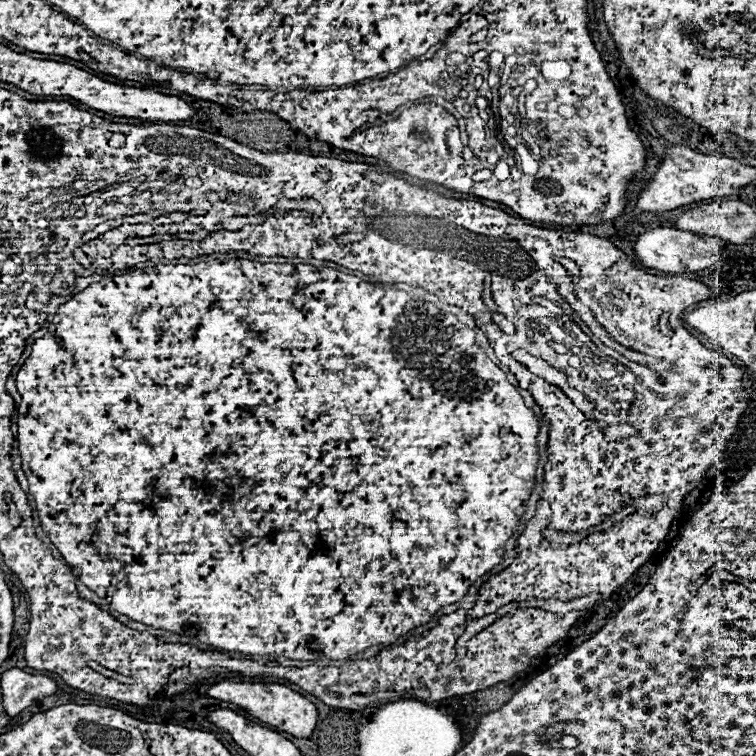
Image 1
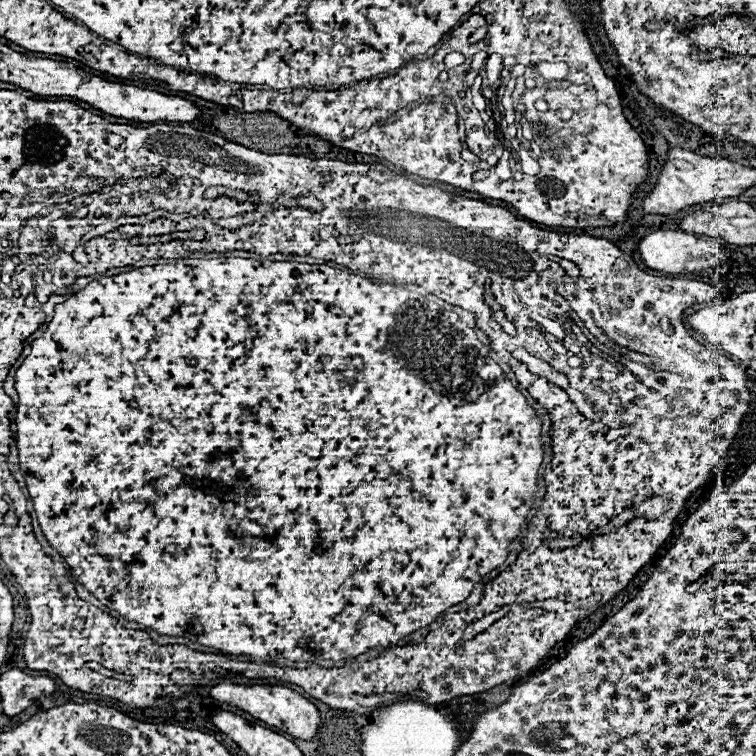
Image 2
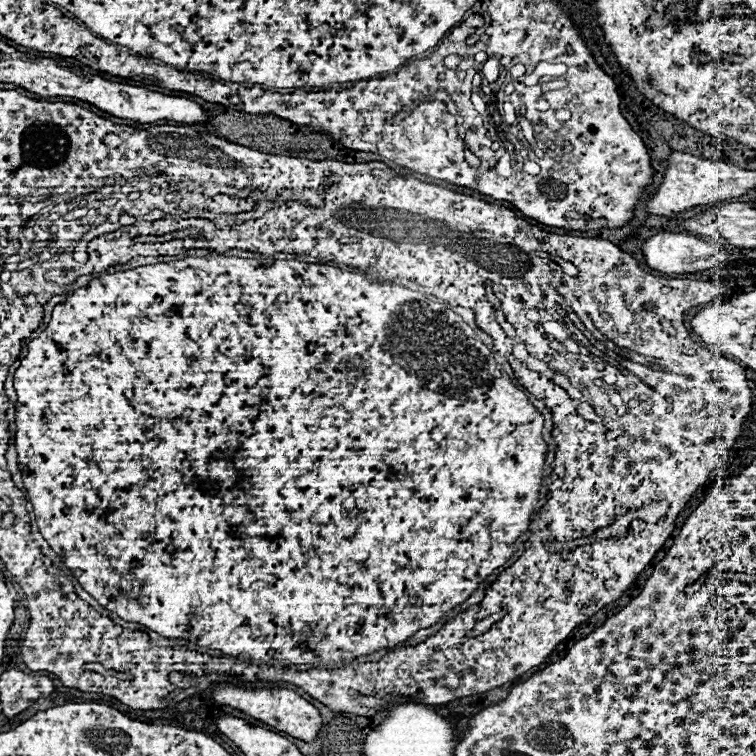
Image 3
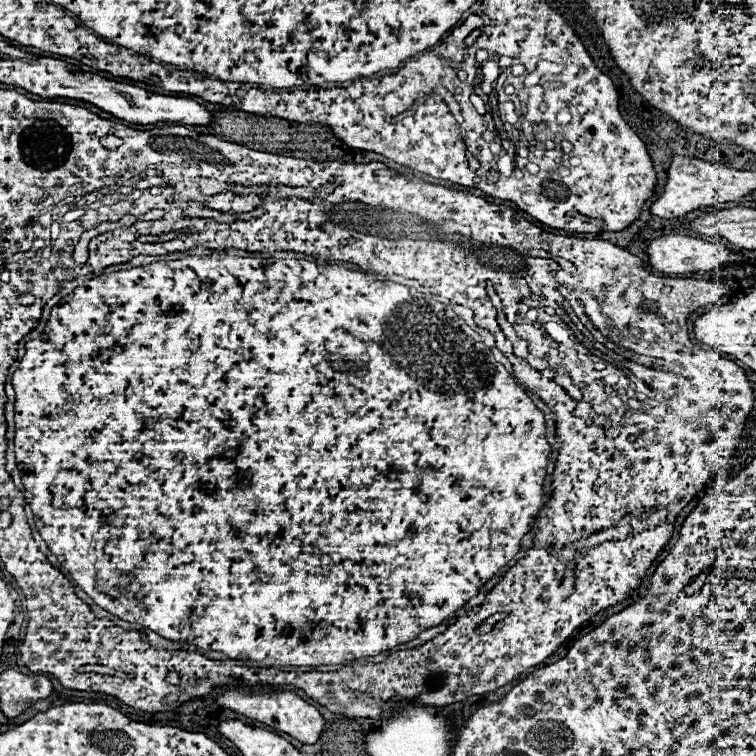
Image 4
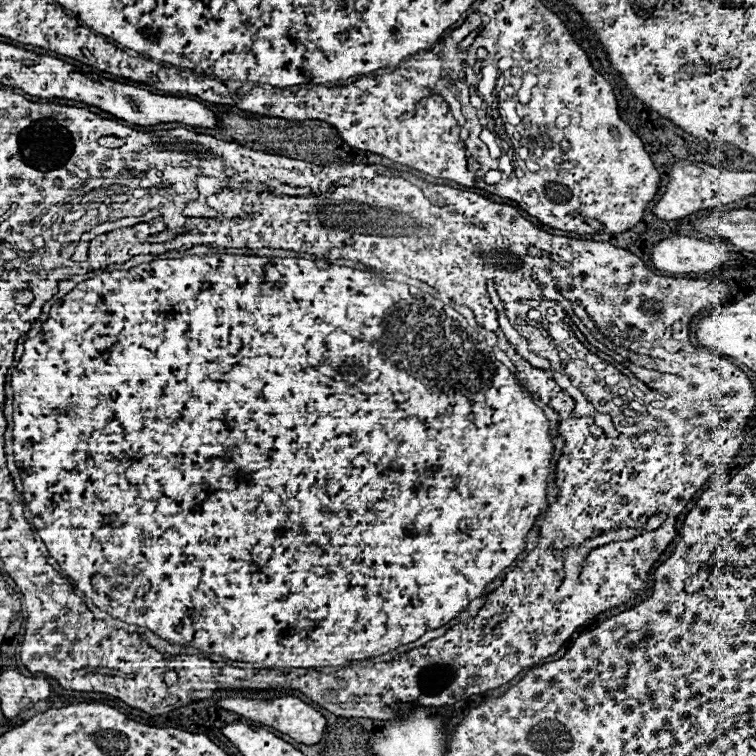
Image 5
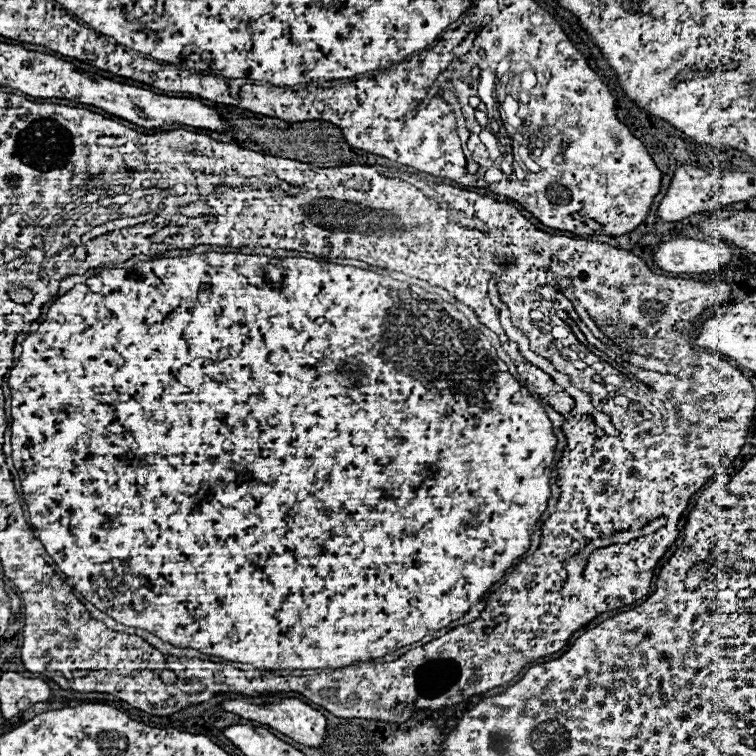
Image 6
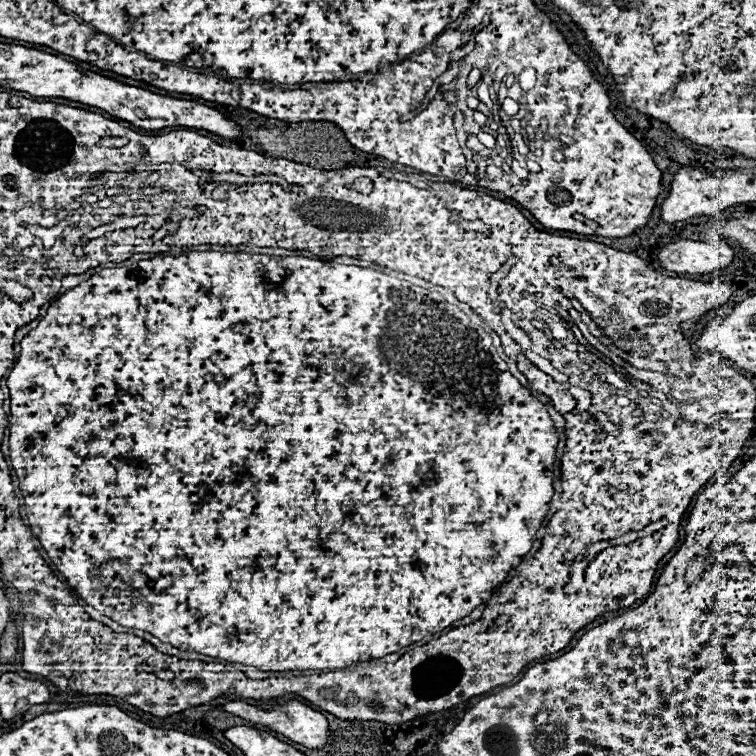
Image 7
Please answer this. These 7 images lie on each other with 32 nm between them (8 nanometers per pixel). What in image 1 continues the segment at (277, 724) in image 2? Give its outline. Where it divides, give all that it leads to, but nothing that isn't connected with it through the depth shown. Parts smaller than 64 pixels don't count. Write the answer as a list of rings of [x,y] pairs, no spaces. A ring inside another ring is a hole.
[[[218,682],[214,686],[210,686],[208,690],[208,696],[210,698],[216,698],[216,700],[222,700],[222,702],[230,702],[230,704],[236,704],[240,708],[244,708],[246,712],[250,712],[252,716],[260,718],[262,722],[270,724],[270,726],[276,726],[296,738],[310,738],[316,724],[318,724],[318,710],[316,706],[306,700],[304,696],[300,696],[298,692],[282,686],[282,684],[262,684],[262,682]]]

